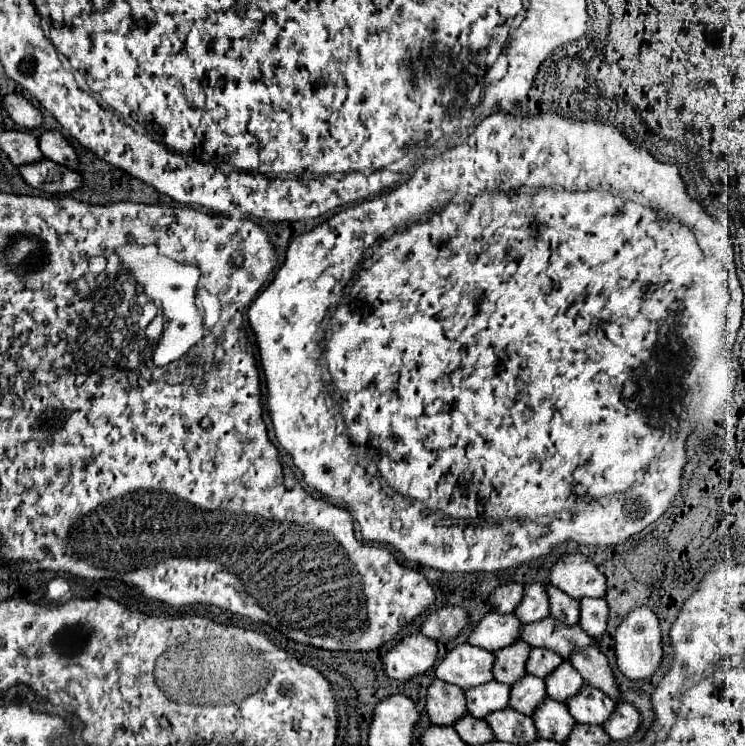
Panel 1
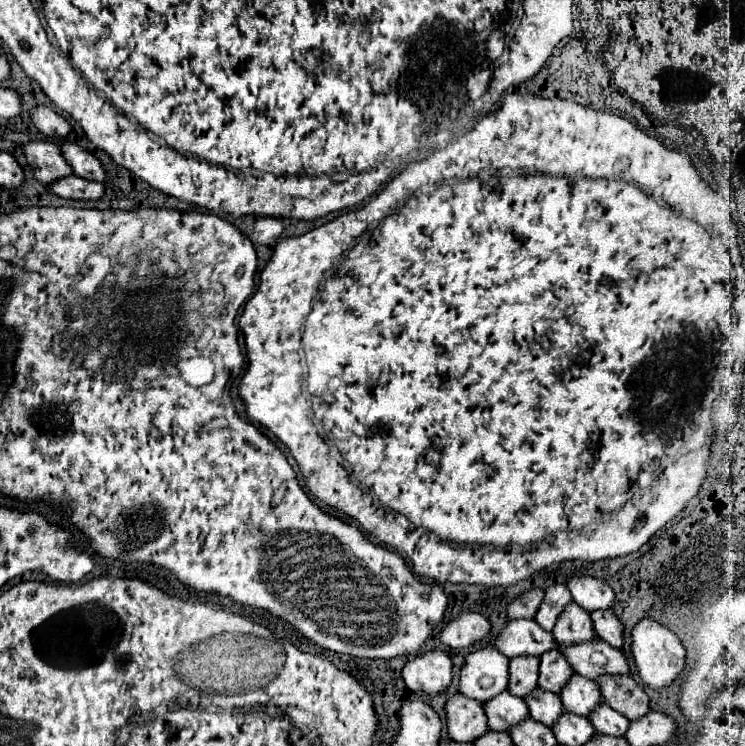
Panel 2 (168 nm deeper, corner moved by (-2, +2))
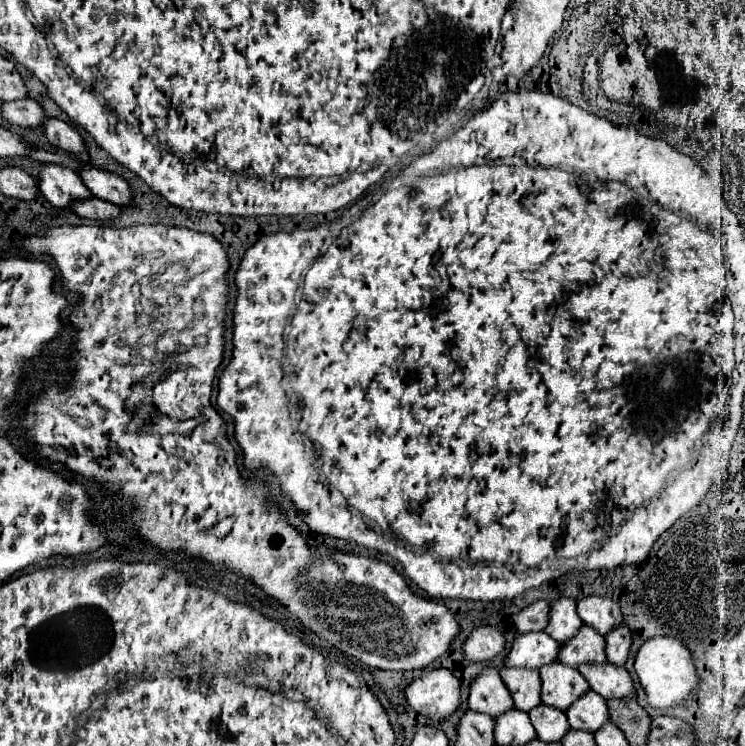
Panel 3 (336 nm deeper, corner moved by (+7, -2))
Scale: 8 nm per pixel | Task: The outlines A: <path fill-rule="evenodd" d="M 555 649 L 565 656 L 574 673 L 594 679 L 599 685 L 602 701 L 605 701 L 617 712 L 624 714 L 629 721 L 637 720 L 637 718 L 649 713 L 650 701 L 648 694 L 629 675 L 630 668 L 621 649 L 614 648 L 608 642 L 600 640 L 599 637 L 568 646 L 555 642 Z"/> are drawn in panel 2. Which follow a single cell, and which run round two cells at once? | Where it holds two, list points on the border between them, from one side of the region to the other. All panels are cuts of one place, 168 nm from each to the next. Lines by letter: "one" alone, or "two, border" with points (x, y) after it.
A: two, border (628, 673), (606, 673), (593, 678)

